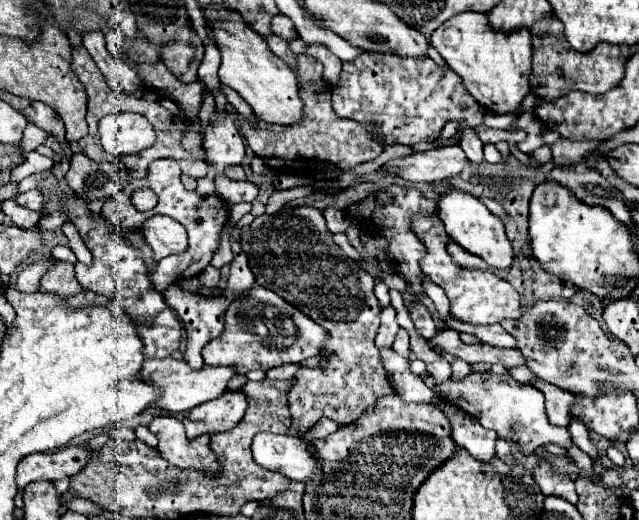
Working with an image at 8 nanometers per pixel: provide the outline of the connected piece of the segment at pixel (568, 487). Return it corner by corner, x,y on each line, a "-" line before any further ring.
538,458
532,476
534,476
534,480
540,486
544,496
566,498
570,504
578,502
576,486
570,480
570,476
566,472
560,472
558,468
554,468
546,458

